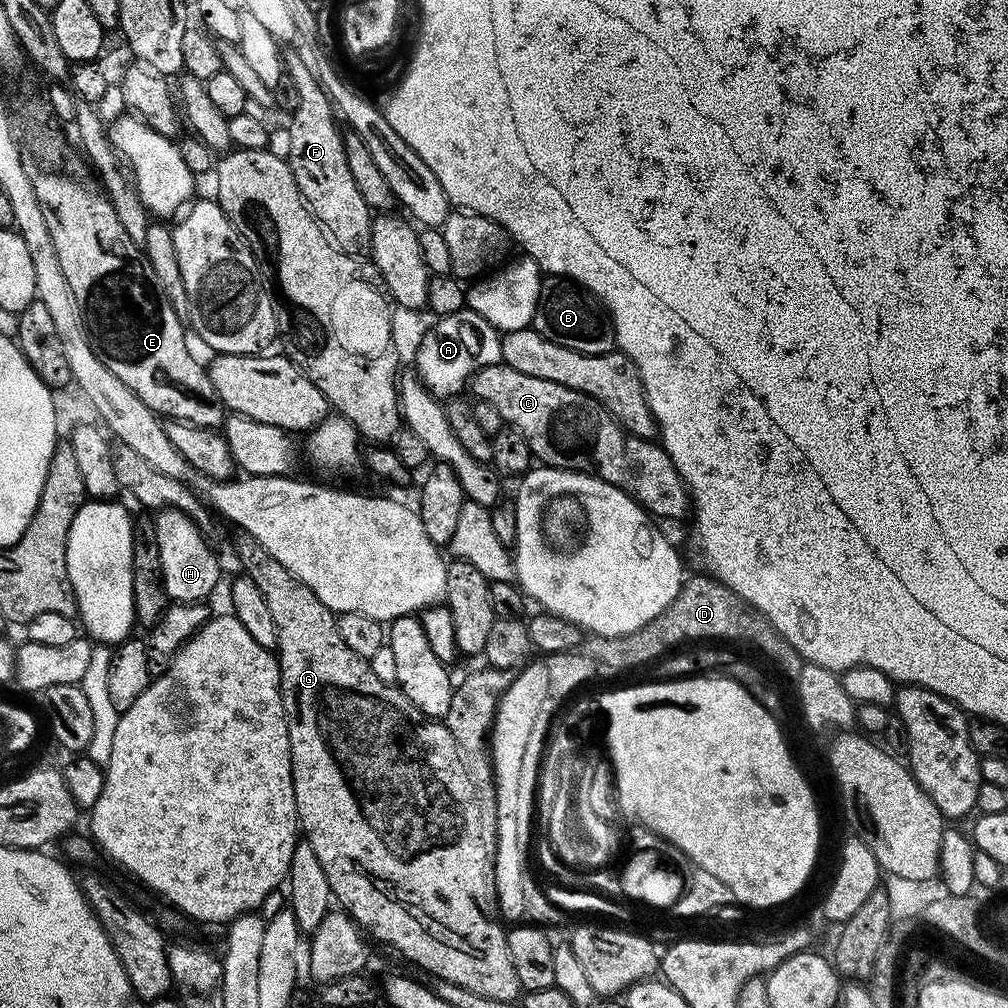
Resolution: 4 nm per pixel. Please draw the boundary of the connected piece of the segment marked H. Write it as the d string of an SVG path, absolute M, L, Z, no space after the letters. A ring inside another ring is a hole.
M161 509L154 516L158 534L158 551L162 554L162 578L169 601L204 602L220 580L220 560L204 540L198 526L180 510Z

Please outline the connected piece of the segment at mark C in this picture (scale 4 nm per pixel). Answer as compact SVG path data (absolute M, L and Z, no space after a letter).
M503 362L485 368L477 367L470 381L470 392L471 388L476 400L490 402L490 406L494 406L498 414L502 414L505 425L522 434L522 438L526 438L533 457L541 465L597 476L607 484L627 492L645 512L653 517L680 520L687 512L689 515L692 508L691 495L681 480L674 462L670 462L670 454L666 454L666 450L659 443L628 432L592 396L582 394L578 390L570 390L570 386L562 386L546 378L534 378L530 374L522 374L522 370L514 370Z

